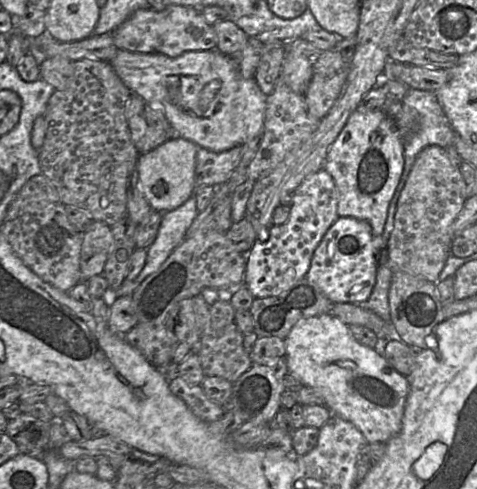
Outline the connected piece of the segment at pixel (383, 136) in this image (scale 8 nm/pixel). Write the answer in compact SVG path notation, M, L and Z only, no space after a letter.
M360 104L329 149L324 167L338 190L338 216L367 221L373 236L382 238L389 205L401 180L404 163L404 141L393 120L383 109L370 110Z

